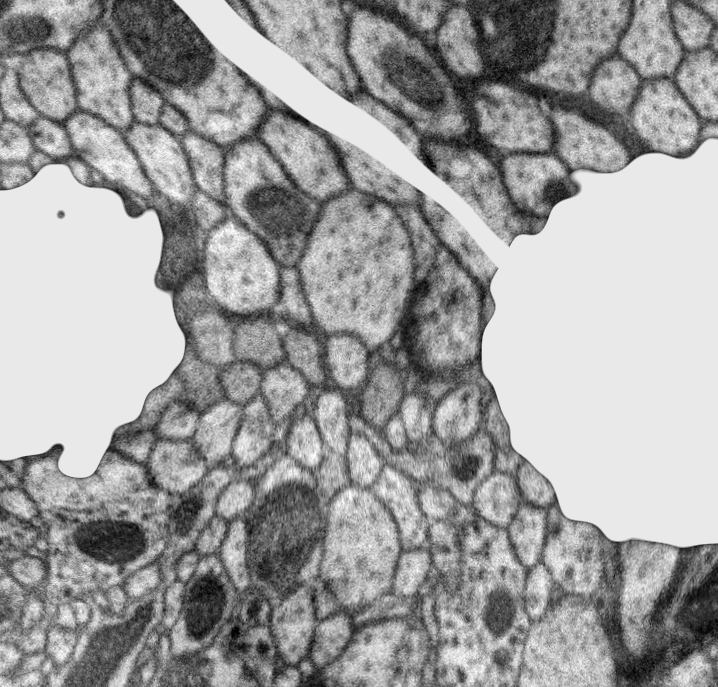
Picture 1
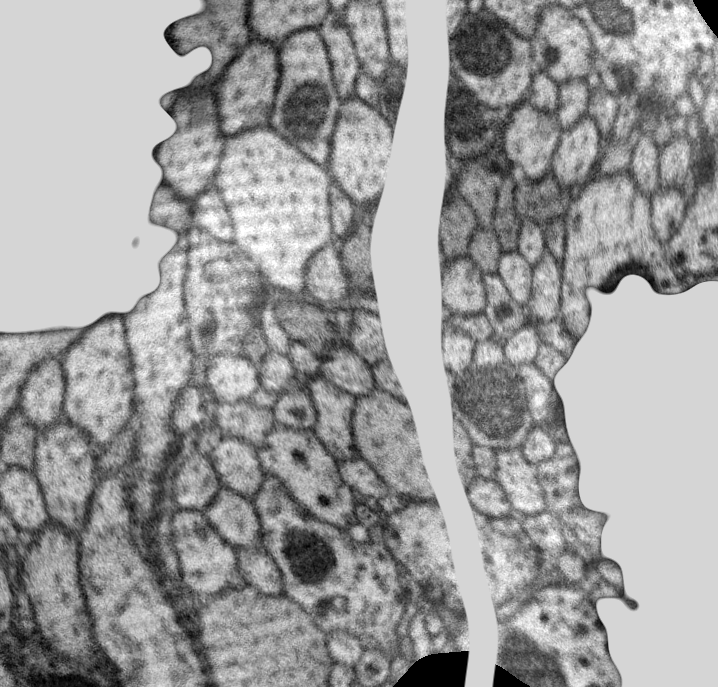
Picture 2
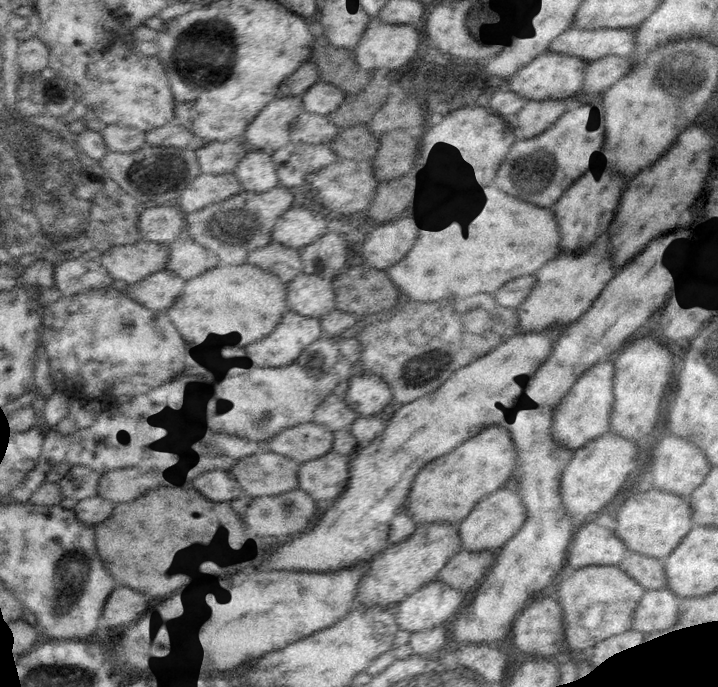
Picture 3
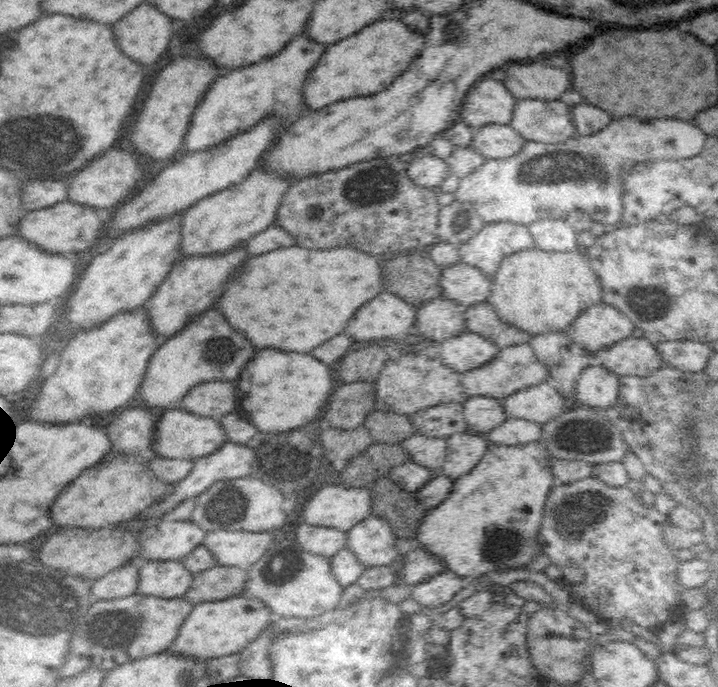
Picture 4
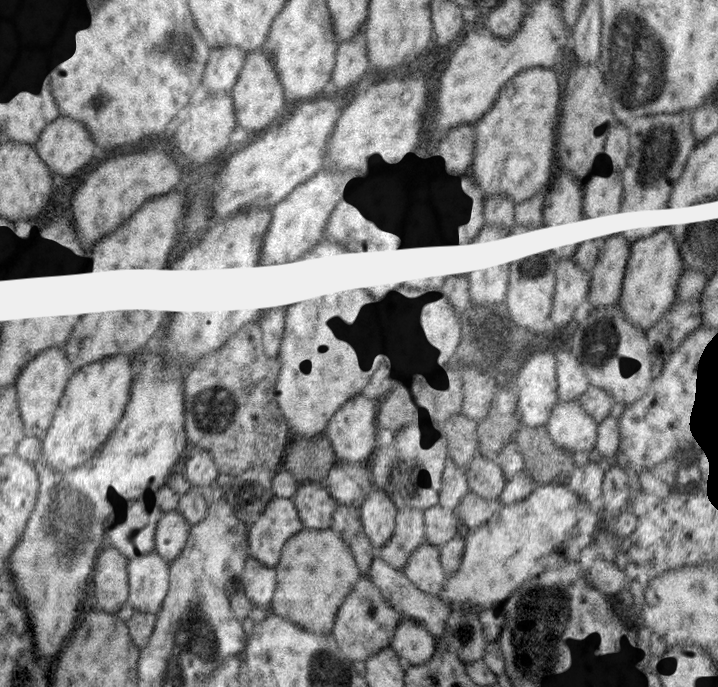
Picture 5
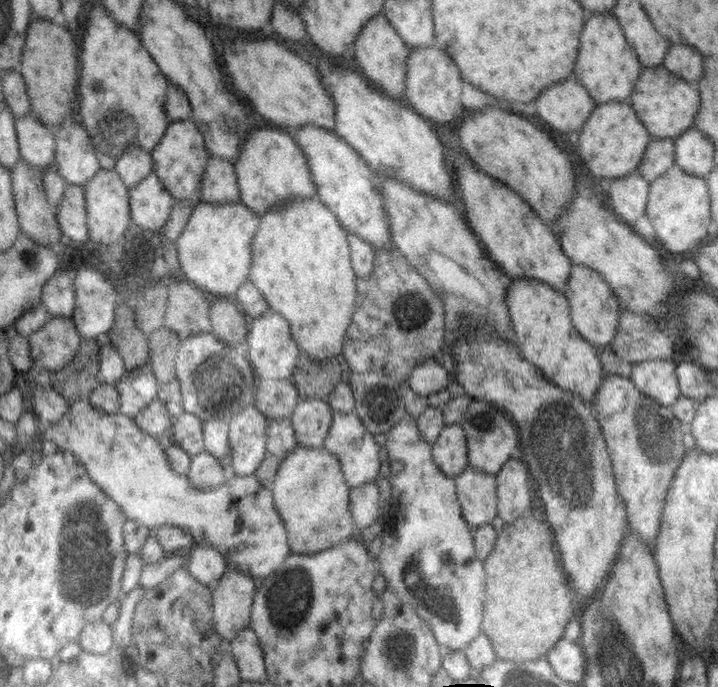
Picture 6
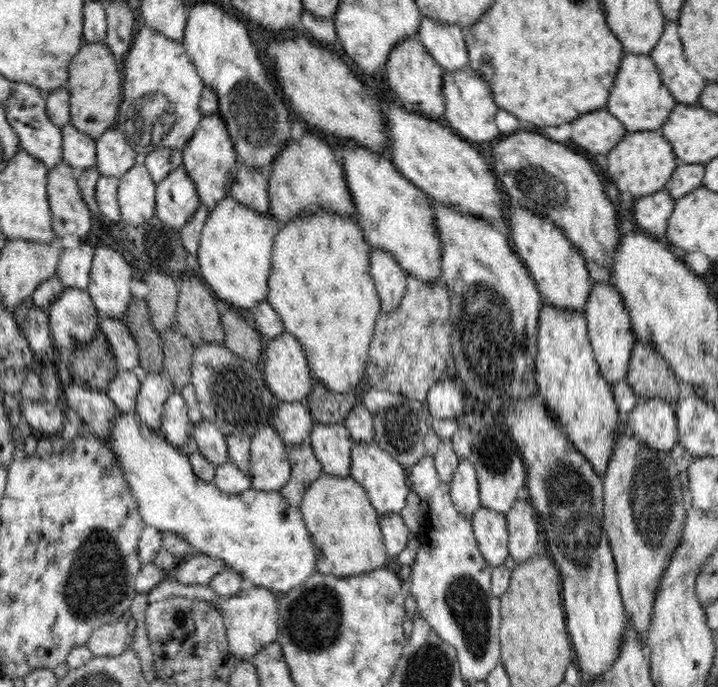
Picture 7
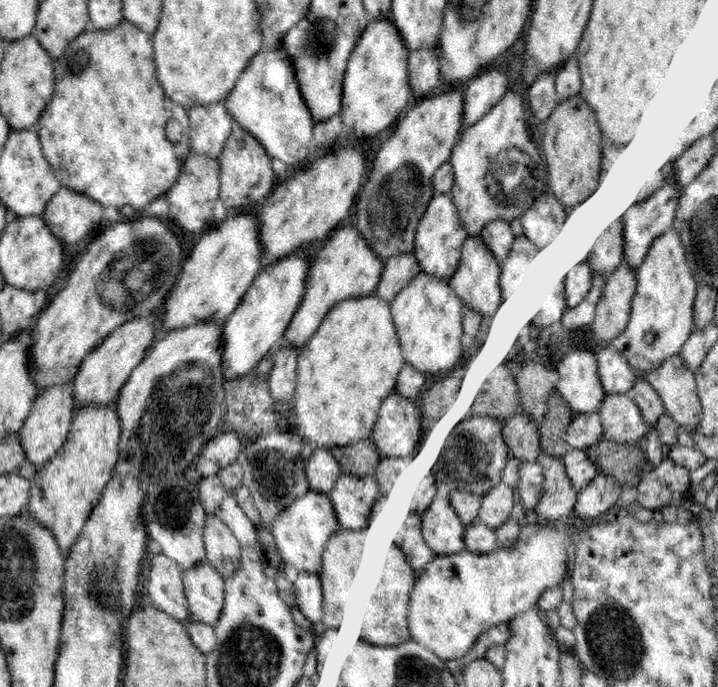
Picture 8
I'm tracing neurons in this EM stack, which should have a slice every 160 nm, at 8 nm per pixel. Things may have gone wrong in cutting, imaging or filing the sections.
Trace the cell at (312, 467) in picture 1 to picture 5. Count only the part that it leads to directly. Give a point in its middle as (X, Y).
(379, 514)

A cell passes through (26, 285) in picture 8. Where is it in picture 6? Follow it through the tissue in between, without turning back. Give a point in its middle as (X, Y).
(613, 140)

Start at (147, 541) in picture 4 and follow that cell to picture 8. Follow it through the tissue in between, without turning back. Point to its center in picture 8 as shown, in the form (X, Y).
(544, 223)

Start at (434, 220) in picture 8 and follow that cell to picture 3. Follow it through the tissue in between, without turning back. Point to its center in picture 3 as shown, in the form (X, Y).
(559, 75)

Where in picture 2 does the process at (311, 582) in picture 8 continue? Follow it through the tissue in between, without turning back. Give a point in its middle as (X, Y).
(358, 473)

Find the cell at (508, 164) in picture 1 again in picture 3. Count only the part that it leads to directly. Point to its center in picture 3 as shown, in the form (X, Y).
(582, 415)

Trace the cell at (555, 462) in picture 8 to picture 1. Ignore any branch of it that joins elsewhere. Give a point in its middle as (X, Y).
(219, 420)

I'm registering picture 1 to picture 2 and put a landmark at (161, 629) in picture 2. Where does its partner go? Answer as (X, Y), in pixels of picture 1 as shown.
(630, 597)

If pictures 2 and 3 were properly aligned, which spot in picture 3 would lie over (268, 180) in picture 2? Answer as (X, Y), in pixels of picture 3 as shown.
(512, 226)

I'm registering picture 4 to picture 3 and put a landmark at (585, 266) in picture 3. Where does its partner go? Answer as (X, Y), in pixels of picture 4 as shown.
(182, 257)

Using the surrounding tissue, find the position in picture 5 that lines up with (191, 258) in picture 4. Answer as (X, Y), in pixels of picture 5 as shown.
(295, 197)

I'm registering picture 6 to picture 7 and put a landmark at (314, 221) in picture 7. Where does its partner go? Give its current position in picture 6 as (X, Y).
(302, 219)

